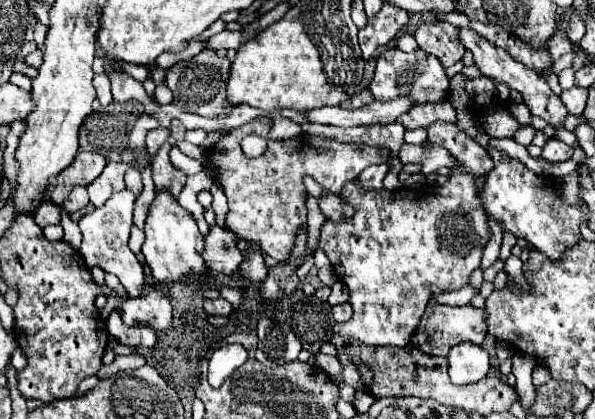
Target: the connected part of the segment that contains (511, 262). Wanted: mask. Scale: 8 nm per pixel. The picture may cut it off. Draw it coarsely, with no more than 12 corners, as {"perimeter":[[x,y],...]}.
{"perimeter":[[511,255],[504,270],[521,285],[532,291],[523,275],[523,262]]}

